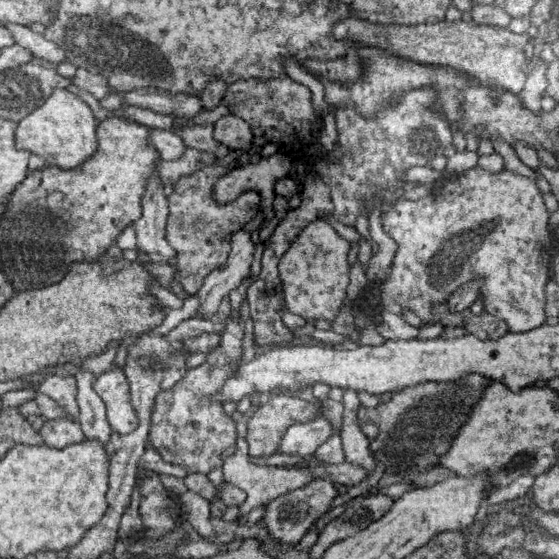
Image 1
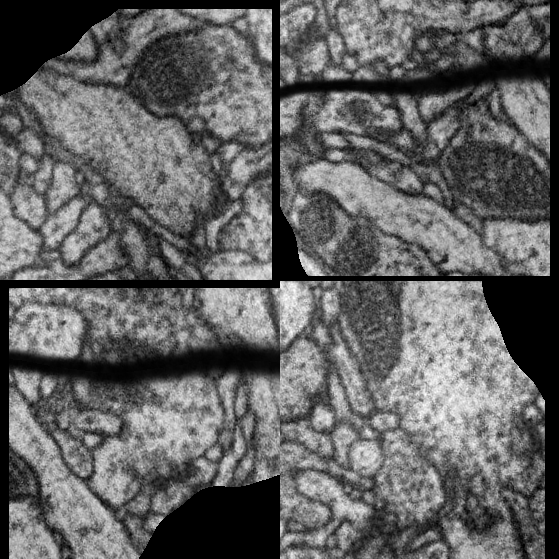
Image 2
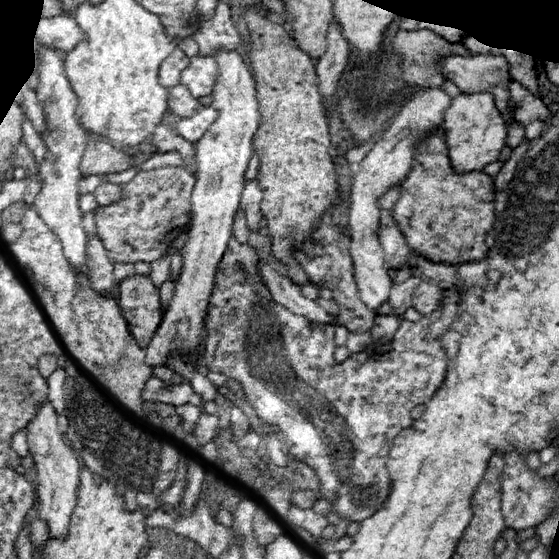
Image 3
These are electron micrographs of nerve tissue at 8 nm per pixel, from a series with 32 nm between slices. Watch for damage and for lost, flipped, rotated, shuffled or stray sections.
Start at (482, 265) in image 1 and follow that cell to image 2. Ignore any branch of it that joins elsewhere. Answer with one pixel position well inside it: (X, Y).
(169, 408)

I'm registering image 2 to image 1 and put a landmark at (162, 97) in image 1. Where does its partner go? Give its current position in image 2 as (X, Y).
(358, 379)

